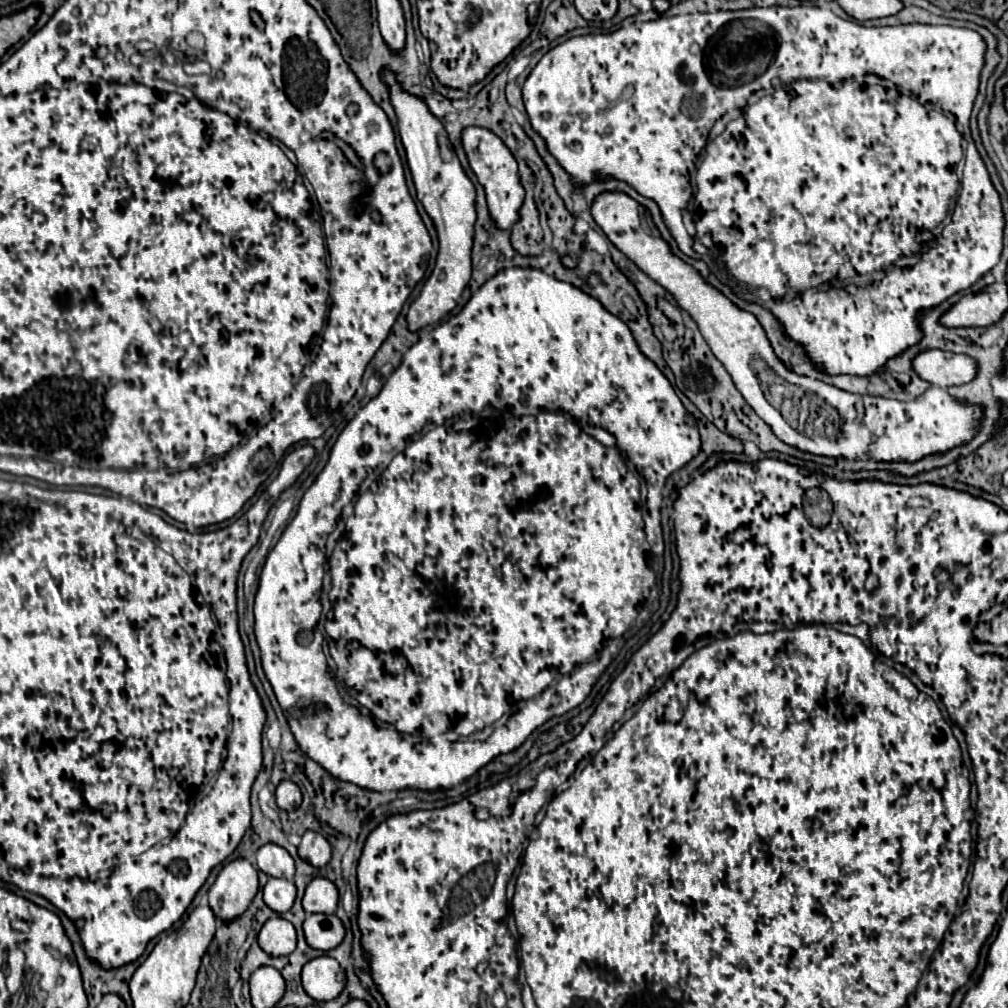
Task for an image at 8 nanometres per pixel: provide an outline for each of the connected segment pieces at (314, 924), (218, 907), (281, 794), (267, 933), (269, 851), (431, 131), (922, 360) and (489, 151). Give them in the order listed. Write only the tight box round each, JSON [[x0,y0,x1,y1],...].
[[303,914,345,950],[209,858,259,922],[275,780,301,812],[259,918,297,956],[255,844,295,880],[383,72,475,330],[913,350,977,388],[461,126,525,230]]

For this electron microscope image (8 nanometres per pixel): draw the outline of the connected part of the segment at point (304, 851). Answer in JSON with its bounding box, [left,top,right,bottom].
[299,830,331,868]

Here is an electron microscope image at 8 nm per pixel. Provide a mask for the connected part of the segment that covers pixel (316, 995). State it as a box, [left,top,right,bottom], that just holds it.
[303,956,345,1002]

